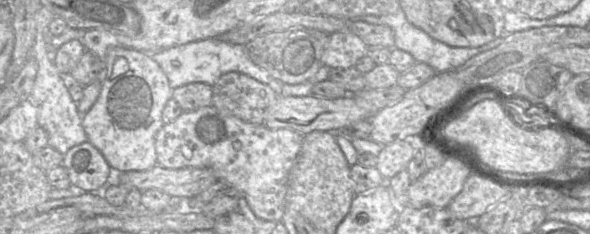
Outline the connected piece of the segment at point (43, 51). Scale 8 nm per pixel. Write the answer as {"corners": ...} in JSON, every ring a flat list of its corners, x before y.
{"corners":[[48,29,37,31,35,43,31,50,30,58,36,60,38,71,36,74,30,100,37,109,38,126,48,134,48,146,61,154,65,154,73,147,88,141,83,127,82,114,78,110,69,92,70,74,61,75,54,64,53,50,50,49,50,37]]}

